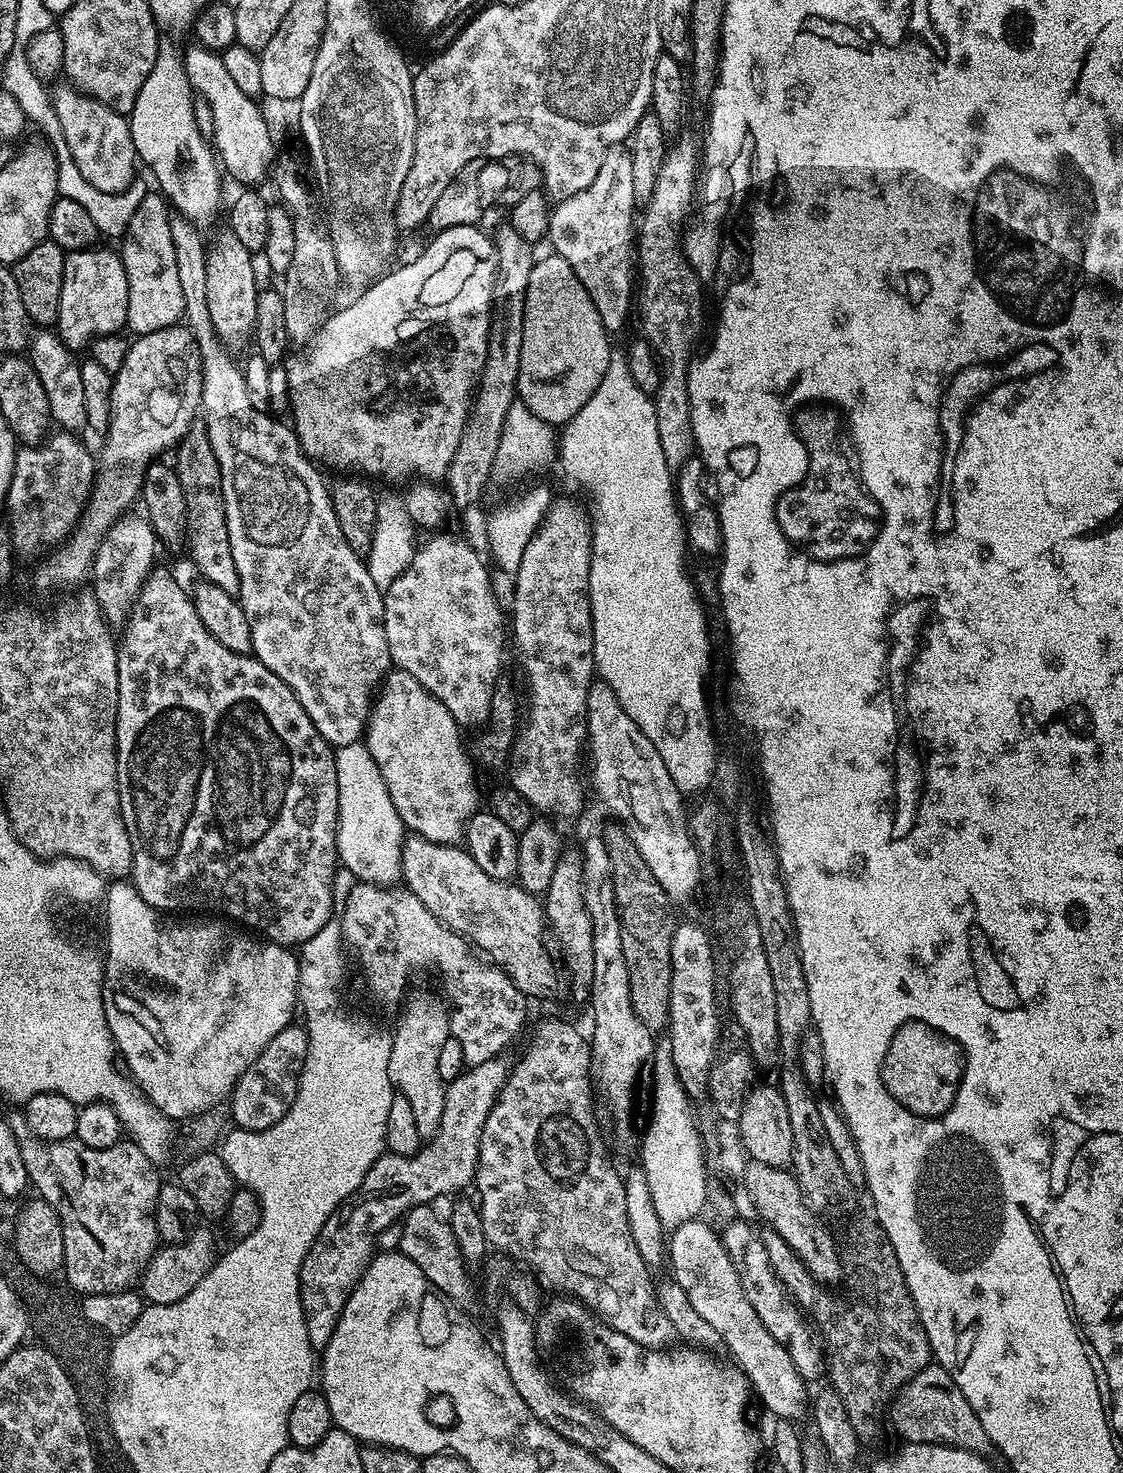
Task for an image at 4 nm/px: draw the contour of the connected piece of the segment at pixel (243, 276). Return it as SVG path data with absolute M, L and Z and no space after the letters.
M224 234L224 237L217 242L216 249L213 247L208 254L206 302L210 309L210 322L214 322L214 330L218 334L218 338L229 350L249 347L250 341L253 339L258 284L256 284L256 268L252 265L252 260L254 260L254 253L246 250L246 246L242 246L242 242L238 242L238 238L234 238L230 234Z

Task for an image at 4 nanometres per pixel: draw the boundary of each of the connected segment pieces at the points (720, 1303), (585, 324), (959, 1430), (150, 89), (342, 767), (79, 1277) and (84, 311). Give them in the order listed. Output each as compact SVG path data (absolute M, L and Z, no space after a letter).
M686 1220L673 1229L669 1237L668 1262L670 1268L672 1264L673 1281L687 1294L700 1317L719 1333L725 1349L728 1348L734 1356L735 1365L741 1370L755 1397L757 1394L763 1406L774 1414L773 1417L796 1420L803 1410L805 1413L808 1404L807 1383L798 1374L786 1348L766 1330L754 1306L746 1298L740 1275L734 1270L717 1229L714 1230L703 1220Z
M556 253L537 259L530 272L523 314L522 351L516 382L517 399L528 412L553 426L563 426L589 401L601 384L612 357L612 342L597 307L570 264Z
M935 1362L929 1363L892 1397L886 1408L886 1420L887 1416L901 1441L909 1444L948 1444L951 1448L965 1448L981 1454L990 1448L978 1414L970 1402L966 1402L962 1390L956 1388L951 1374Z
M161 47L154 70L150 70L146 82L142 82L142 90L138 90L134 110L127 121L139 163L152 171L157 184L155 187L176 212L180 211L177 213L183 219L203 226L214 223L220 212L222 168L209 137L198 130L193 95L183 59L174 49Z
M357 742L355 744L347 744L341 748L335 749L336 754L336 782L338 784L338 816L336 818L336 854L339 863L343 867L348 868L355 874L357 881L371 882L374 884L383 884L385 886L393 885L401 879L400 871L400 849L406 839L406 829L402 818L398 814L398 810L394 810L394 802L390 802L390 790L386 790L386 782L382 778L382 774L378 770L378 766L374 762L374 758L370 754L367 743Z
M16 1110L10 1114L7 1113L6 1119L10 1130L14 1134L14 1138L18 1138L18 1147L22 1149L22 1159L26 1165L26 1174L28 1175L28 1183L33 1189L37 1188L39 1199L45 1200L50 1206L54 1206L54 1210L58 1214L58 1218L62 1222L62 1242L64 1243L64 1266L62 1269L63 1279L66 1281L67 1287L71 1288L77 1294L84 1296L90 1295L106 1295L111 1292L129 1291L139 1281L144 1273L144 1268L152 1255L156 1253L160 1235L156 1229L156 1203L158 1202L158 1190L162 1183L162 1177L159 1176L157 1165L153 1164L150 1158L146 1158L146 1154L142 1154L140 1147L131 1139L121 1139L120 1143L110 1146L109 1148L91 1148L86 1146L82 1141L75 1138L70 1140L43 1140L38 1134L34 1134L34 1130L30 1130L30 1122L24 1117L23 1111Z
M91 246L64 257L62 306L58 306L55 331L67 348L87 349L99 336L115 336L127 325L127 274L121 253Z

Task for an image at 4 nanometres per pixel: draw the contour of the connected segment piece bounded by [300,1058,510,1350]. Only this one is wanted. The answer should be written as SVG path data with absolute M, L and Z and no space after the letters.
M504 1058L487 1060L481 1065L469 1067L461 1072L460 1077L445 1087L446 1110L442 1118L440 1133L430 1146L421 1147L414 1156L379 1156L374 1166L366 1174L366 1178L358 1186L358 1190L350 1199L345 1200L336 1211L336 1215L322 1226L314 1246L306 1254L300 1271L300 1297L302 1310L306 1318L306 1334L310 1338L310 1346L314 1350L322 1350L330 1342L334 1330L344 1313L346 1302L352 1289L360 1280L361 1274L368 1268L368 1261L374 1255L374 1241L382 1230L397 1223L408 1209L419 1204L432 1204L439 1196L447 1192L456 1192L459 1188L467 1189L476 1179L476 1168L480 1165L480 1135L486 1126L486 1118L496 1104L510 1077L510 1064Z

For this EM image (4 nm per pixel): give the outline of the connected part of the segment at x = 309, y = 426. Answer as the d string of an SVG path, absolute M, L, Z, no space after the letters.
M471 224L454 226L450 230L435 233L431 237L432 241L421 250L420 256L414 257L409 264L404 264L401 268L393 267L385 272L375 284L367 285L357 295L361 296L353 304L346 305L341 312L333 311L313 341L309 349L310 356L301 362L300 368L288 368L288 399L290 417L292 416L293 420L291 423L297 438L300 439L300 445L309 457L325 456L328 460L342 460L346 464L362 468L372 476L408 476L411 472L417 472L415 475L420 478L436 478L432 476L443 477L447 473L454 458L454 450L458 450L464 424L468 421L468 411L472 408L476 385L480 382L482 366L488 357L488 333L494 317L499 258L493 237L482 229L483 227Z

